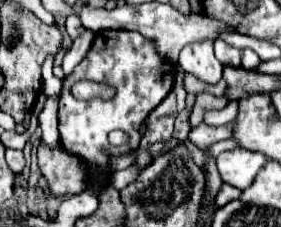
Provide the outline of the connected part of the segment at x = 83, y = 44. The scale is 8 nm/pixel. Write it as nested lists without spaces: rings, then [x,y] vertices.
[[[85,30],[79,38],[75,38],[75,40],[73,40],[73,46],[71,46],[71,50],[65,54],[63,64],[61,64],[61,68],[63,68],[65,76],[67,76],[67,74],[71,74],[71,72],[73,72],[73,68],[75,68],[75,66],[85,58],[85,54],[87,54],[87,52],[89,52],[89,48],[91,48],[93,36],[95,36],[95,32],[93,32],[93,30]]]

